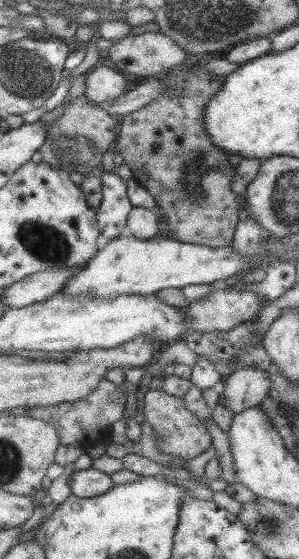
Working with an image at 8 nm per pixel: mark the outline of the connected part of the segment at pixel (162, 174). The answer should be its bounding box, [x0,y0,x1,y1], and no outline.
[113,66,239,247]

